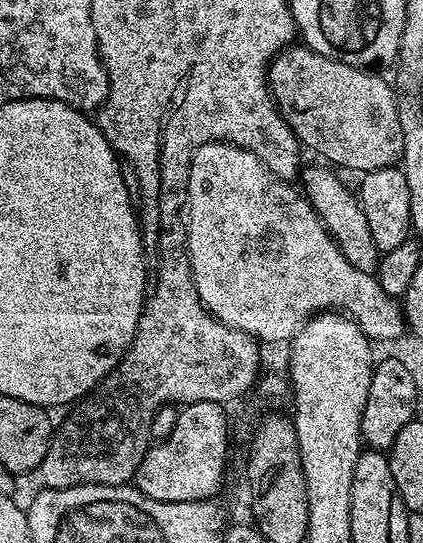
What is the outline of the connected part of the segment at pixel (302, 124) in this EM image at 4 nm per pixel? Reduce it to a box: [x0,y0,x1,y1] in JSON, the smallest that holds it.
[267,44,404,174]

